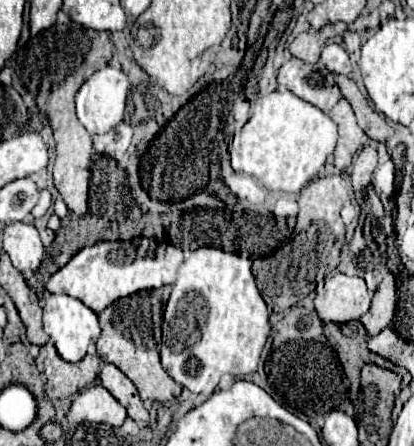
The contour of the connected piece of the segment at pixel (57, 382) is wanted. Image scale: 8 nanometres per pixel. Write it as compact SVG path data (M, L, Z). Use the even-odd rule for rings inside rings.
M52 341L40 349L36 365L46 375L46 395L50 399L64 399L82 391L100 373L98 355L86 355L82 361L68 363L56 353Z

